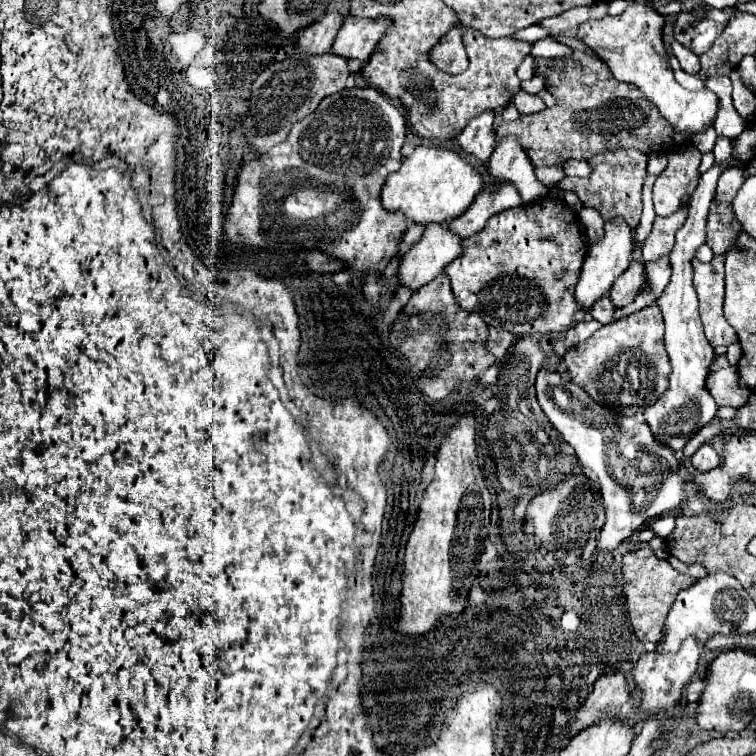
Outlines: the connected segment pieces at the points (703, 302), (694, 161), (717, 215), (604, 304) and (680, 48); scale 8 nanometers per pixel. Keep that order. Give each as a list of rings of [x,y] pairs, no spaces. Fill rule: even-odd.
[[[714,256],[708,264],[700,262],[700,260],[692,260],[694,266],[694,288],[698,292],[698,300],[700,300],[700,318],[704,324],[704,334],[708,338],[708,342],[712,346],[730,346],[734,342],[738,342],[734,328],[726,322],[724,312],[722,312],[722,304],[724,304],[724,258],[722,256]]]
[[[694,146],[670,151],[666,170],[654,182],[654,210],[658,216],[672,214],[680,208],[682,198],[693,193],[698,186],[700,160],[702,154]],[[685,188],[688,188],[687,194]]]
[[[716,202],[710,204],[706,244],[712,248],[714,254],[726,254],[736,242],[736,234],[730,230],[732,218],[734,218],[732,206],[718,206]]]
[[[602,296],[600,300],[596,300],[594,306],[592,306],[592,310],[590,310],[590,314],[594,316],[594,320],[598,320],[600,324],[610,324],[612,318],[614,318],[614,312],[616,312],[616,308],[610,302],[608,296]]]
[[[674,40],[674,42],[670,44],[670,50],[672,50],[672,54],[678,58],[678,62],[680,62],[680,66],[682,66],[684,72],[688,72],[688,74],[696,74],[696,72],[698,72],[700,60],[698,60],[698,56],[696,56],[690,48],[686,48],[684,44],[680,44],[678,40]]]

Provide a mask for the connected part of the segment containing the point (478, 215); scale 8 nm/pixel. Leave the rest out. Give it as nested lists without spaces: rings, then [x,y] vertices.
[[[510,182],[490,184],[486,192],[480,192],[476,196],[476,200],[468,206],[468,210],[462,216],[452,220],[450,228],[454,228],[454,232],[458,232],[460,236],[468,238],[480,232],[490,216],[516,206],[522,206],[522,198],[516,192],[514,184]]]

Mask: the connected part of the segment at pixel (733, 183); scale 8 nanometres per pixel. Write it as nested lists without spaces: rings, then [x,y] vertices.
[[[731,168],[726,170],[718,180],[715,200],[720,203],[731,204],[744,181],[743,169]]]

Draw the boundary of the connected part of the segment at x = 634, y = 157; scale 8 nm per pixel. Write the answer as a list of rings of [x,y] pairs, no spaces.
[[[616,150],[616,152],[604,152],[598,156],[592,156],[590,166],[592,174],[588,178],[564,178],[560,180],[562,190],[574,190],[584,206],[596,208],[604,220],[622,216],[632,228],[638,226],[640,214],[642,214],[642,186],[646,178],[646,162],[648,156],[636,150]]]

